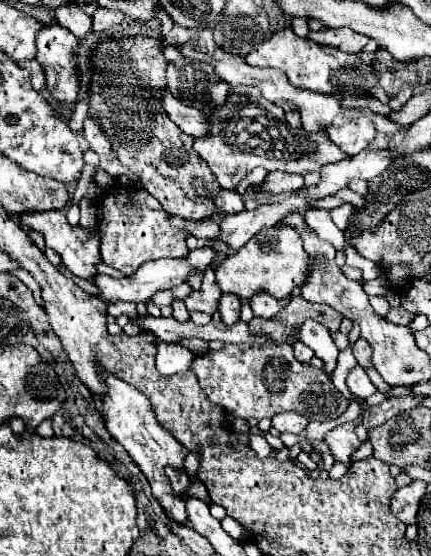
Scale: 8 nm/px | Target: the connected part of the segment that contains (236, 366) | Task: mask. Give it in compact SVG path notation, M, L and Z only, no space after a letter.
M225 344L219 352L209 350L203 356L195 356L191 370L213 404L221 406L227 414L245 420L273 418L281 412L299 412L309 420L323 422L341 416L349 406L345 396L333 386L329 374L295 360L291 344Z

